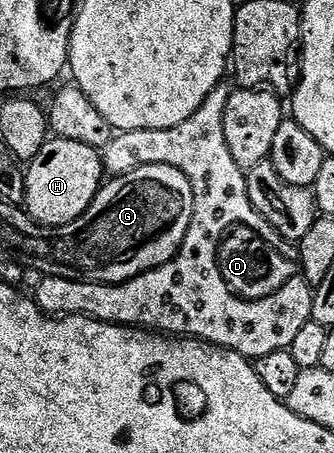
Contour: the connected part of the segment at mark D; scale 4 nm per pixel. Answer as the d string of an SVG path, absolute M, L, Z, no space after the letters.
M226 82L217 84L212 90L212 94L208 94L208 98L204 98L204 106L200 106L200 110L196 110L196 114L192 114L192 118L188 118L188 122L180 122L180 126L172 126L168 130L118 132L114 141L107 148L101 149L103 169L129 170L140 164L173 164L176 170L180 170L180 174L184 174L184 178L188 178L194 195L194 209L192 210L190 229L178 253L164 266L154 268L151 272L145 272L131 280L125 280L122 284L87 284L85 280L42 276L39 279L38 289L32 292L32 299L43 312L47 312L50 316L90 316L94 320L102 320L106 324L124 324L132 328L144 328L159 334L169 334L175 338L205 340L208 344L232 350L251 362L260 359L264 354L287 351L292 346L292 341L296 339L296 333L311 320L312 302L314 301L312 285L302 277L296 267L298 264L297 247L291 241L285 240L280 234L276 234L276 230L272 230L272 226L268 226L268 222L264 222L264 218L260 218L260 214L256 214L256 206L252 206L252 202L248 198L246 172L238 165L236 158L232 158L232 150L228 150L228 138L224 138L224 114L232 91L231 85L228 86L228 84Z

